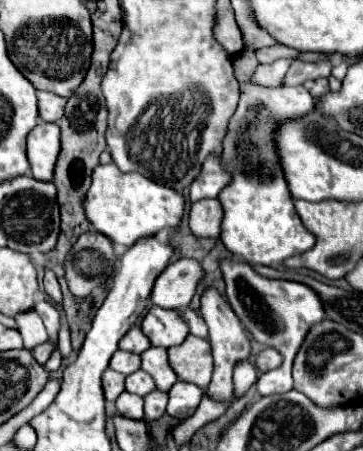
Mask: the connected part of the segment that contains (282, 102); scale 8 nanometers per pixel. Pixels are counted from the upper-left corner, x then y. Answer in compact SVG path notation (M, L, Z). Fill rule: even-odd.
M243 50L233 58L237 80L241 84L241 100L237 112L229 122L227 136L223 140L223 164L231 172L233 180L219 194L223 204L223 228L221 240L227 250L249 264L281 266L285 258L301 254L315 246L315 236L303 226L301 218L293 208L287 182L283 178L279 158L273 144L275 124L303 116L311 112L313 96L303 86L287 88L259 88L249 82L249 74L257 66L253 50Z

